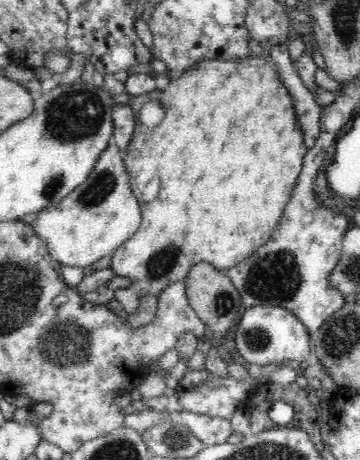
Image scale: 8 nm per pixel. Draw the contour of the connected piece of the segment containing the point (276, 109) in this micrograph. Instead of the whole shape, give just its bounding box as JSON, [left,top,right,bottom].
[108,56,308,298]

